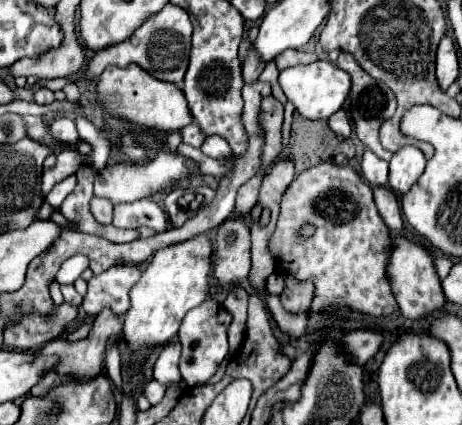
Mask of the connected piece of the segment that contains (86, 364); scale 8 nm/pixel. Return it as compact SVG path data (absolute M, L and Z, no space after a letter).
M101 312L95 318L95 326L85 340L79 340L79 342L67 342L67 340L47 342L39 352L61 356L61 364L59 364L57 372L49 372L49 376L45 376L45 380L41 380L41 384L37 384L37 388L33 388L31 396L47 396L53 388L57 388L61 384L71 384L71 382L81 384L81 382L87 382L87 380L91 382L93 378L97 378L103 372L103 356L105 356L107 342L113 334L121 334L121 328L123 328L123 324L115 318L115 314Z

